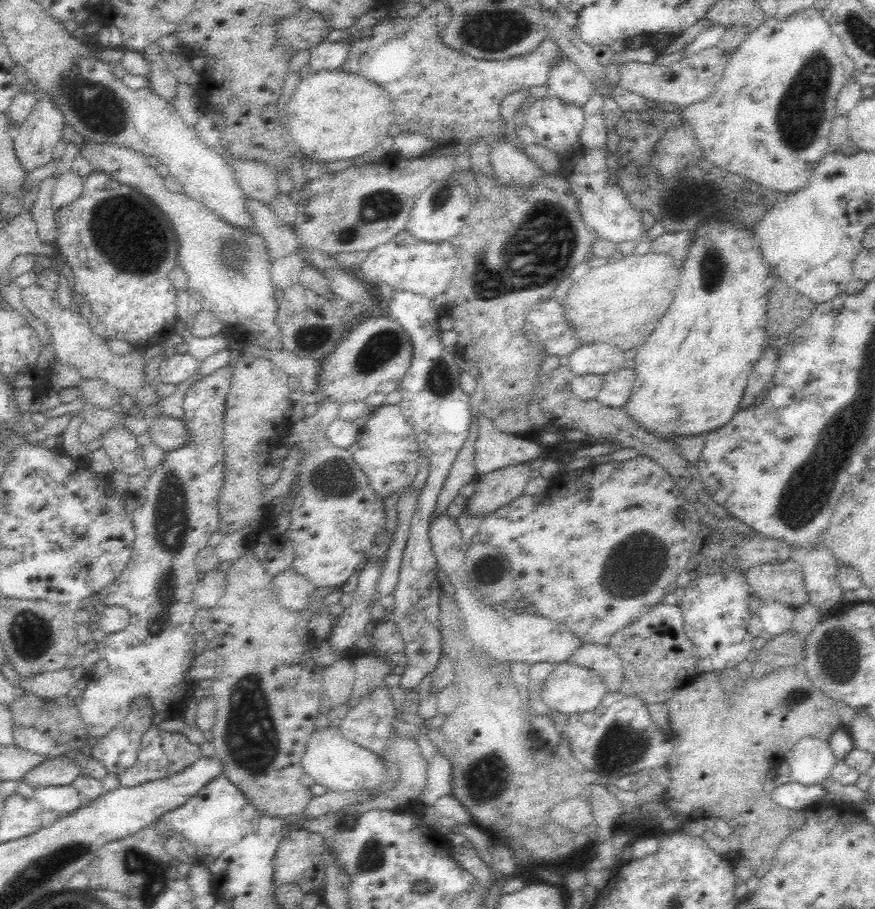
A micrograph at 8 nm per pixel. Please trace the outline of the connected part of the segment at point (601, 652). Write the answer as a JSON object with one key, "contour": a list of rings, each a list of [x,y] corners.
{"contour":[[[582,643],[565,662],[593,670],[610,691],[618,691],[625,678],[621,660],[608,645]]]}

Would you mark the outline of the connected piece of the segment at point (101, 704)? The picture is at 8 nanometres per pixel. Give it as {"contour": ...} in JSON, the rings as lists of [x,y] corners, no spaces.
{"contour":[[[226,365],[211,375],[194,382],[187,390],[182,402],[182,418],[180,422],[187,428],[189,439],[178,448],[166,451],[160,464],[149,474],[145,485],[137,492],[128,494],[127,509],[132,517],[136,538],[132,557],[120,574],[108,588],[98,592],[100,603],[107,606],[120,606],[130,615],[129,625],[113,636],[104,637],[97,644],[99,660],[94,668],[86,674],[87,685],[74,698],[80,716],[86,725],[88,736],[102,738],[116,725],[126,718],[130,706],[136,698],[145,698],[153,708],[154,716],[150,726],[141,740],[138,764],[135,770],[125,771],[119,776],[120,785],[124,787],[138,786],[162,778],[179,774],[201,760],[201,749],[186,739],[183,733],[169,733],[160,730],[157,724],[168,718],[181,716],[185,709],[186,699],[196,688],[189,675],[194,655],[194,633],[197,629],[194,620],[197,609],[191,603],[196,585],[201,580],[195,568],[195,560],[202,549],[210,547],[210,536],[217,532],[220,522],[215,500],[223,483],[223,426],[224,399],[229,389],[231,366]]]}

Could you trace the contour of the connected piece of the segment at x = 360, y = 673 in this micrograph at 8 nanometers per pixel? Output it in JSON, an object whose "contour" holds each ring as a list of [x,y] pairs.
{"contour":[[[368,654],[356,659],[353,663],[355,668],[355,683],[347,704],[350,709],[360,702],[360,698],[366,698],[368,694],[372,694],[382,683],[382,678],[386,674],[390,674],[391,668],[388,661],[376,661],[374,657]]]}

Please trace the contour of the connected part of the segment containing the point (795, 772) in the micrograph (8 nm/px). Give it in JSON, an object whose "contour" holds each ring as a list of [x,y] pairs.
{"contour":[[[815,737],[802,738],[787,754],[790,781],[804,786],[824,787],[838,762],[829,743]]]}

